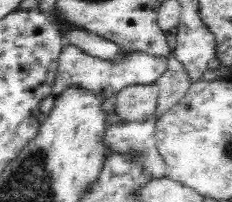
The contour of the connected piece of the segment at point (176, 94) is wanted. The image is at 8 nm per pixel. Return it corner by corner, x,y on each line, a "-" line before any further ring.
171,53
167,56
167,70
155,80
155,85
159,88
155,116
160,117
184,98
192,82
188,71

